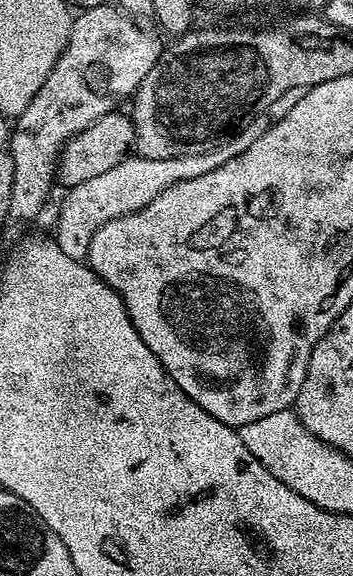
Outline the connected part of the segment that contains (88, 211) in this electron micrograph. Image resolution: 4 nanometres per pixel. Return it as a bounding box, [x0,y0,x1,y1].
[55,114,270,260]

